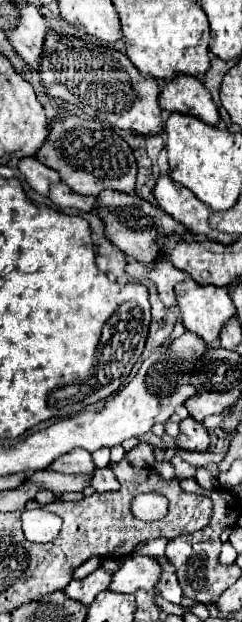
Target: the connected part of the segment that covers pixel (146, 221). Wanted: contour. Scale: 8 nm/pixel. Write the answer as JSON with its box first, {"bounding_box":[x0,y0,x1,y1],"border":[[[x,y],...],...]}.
{"bounding_box":[92,190,190,264],"border":[[[104,190],[96,198],[96,206],[92,212],[98,214],[98,218],[104,222],[106,238],[116,248],[120,248],[126,256],[130,256],[142,264],[152,264],[158,256],[162,256],[160,248],[156,244],[156,238],[162,238],[168,234],[180,234],[180,236],[190,238],[190,234],[184,230],[182,224],[178,224],[174,218],[170,218],[164,210],[138,198],[136,194],[122,194],[122,192],[114,192],[114,190]]]}

